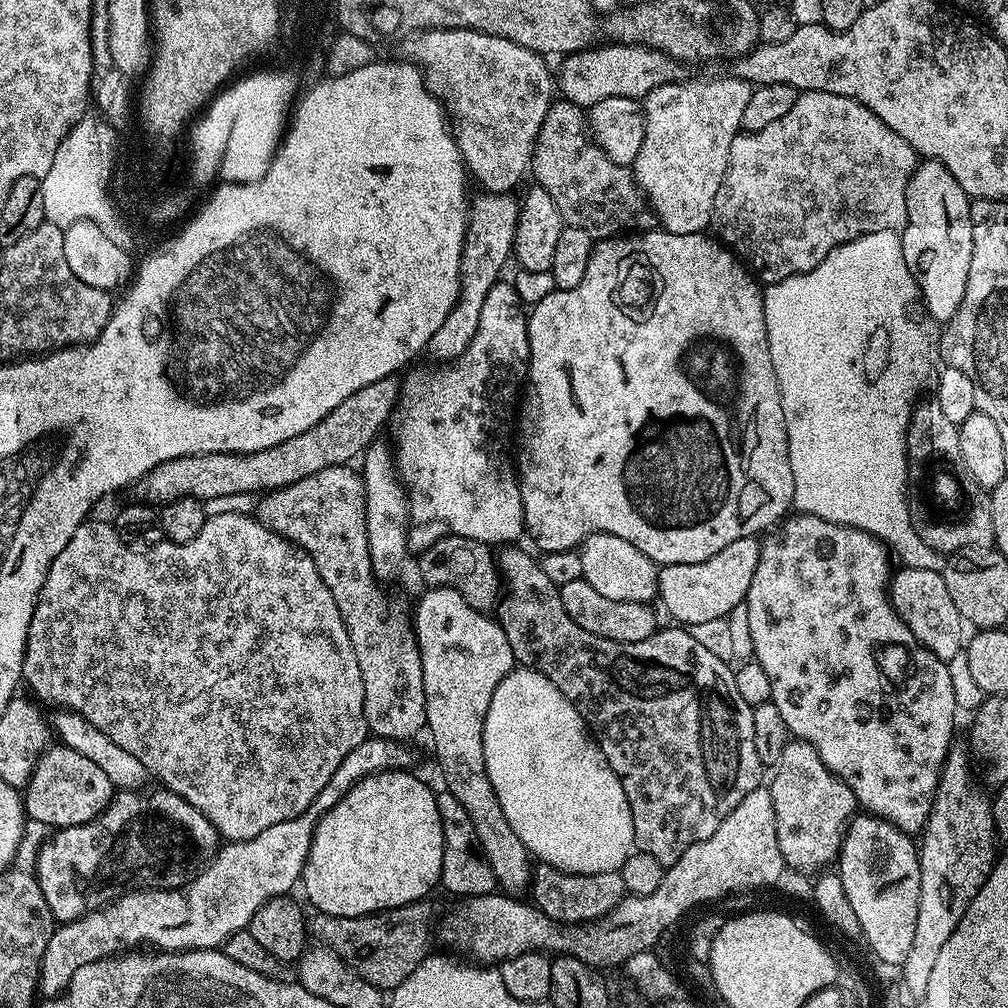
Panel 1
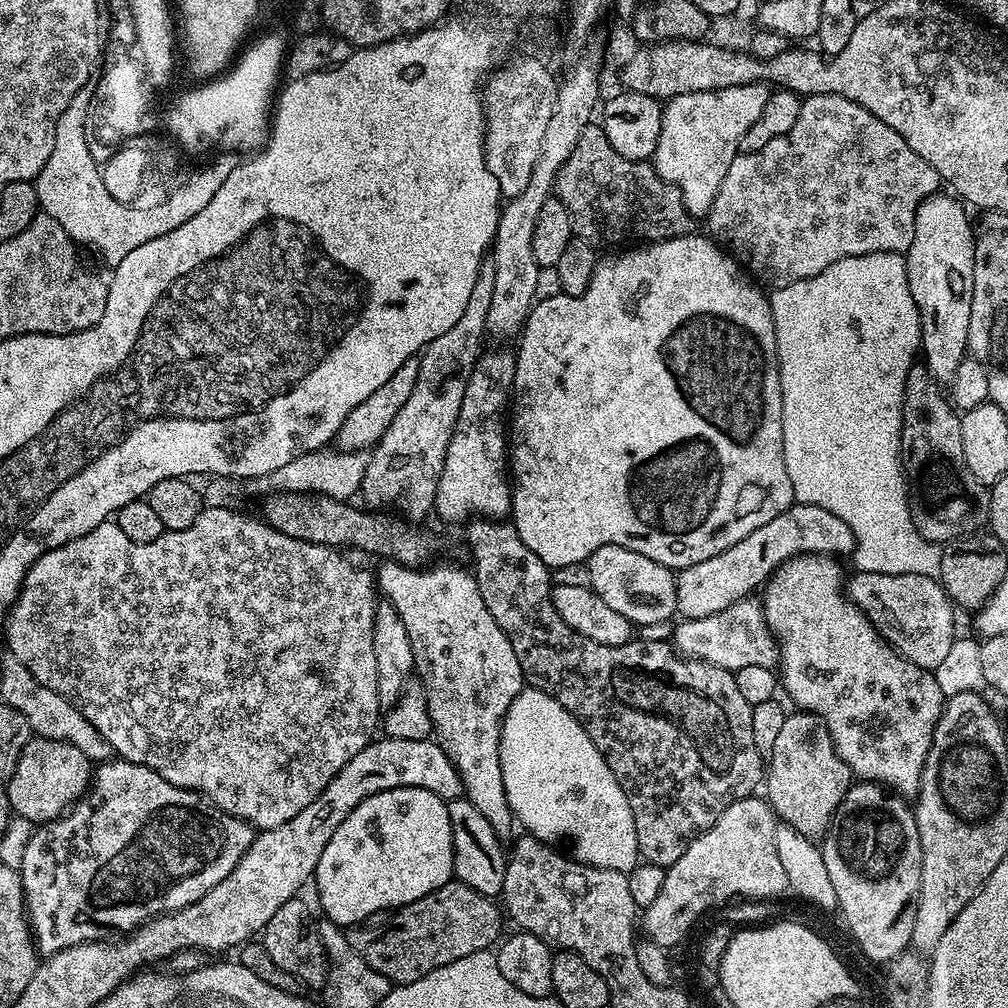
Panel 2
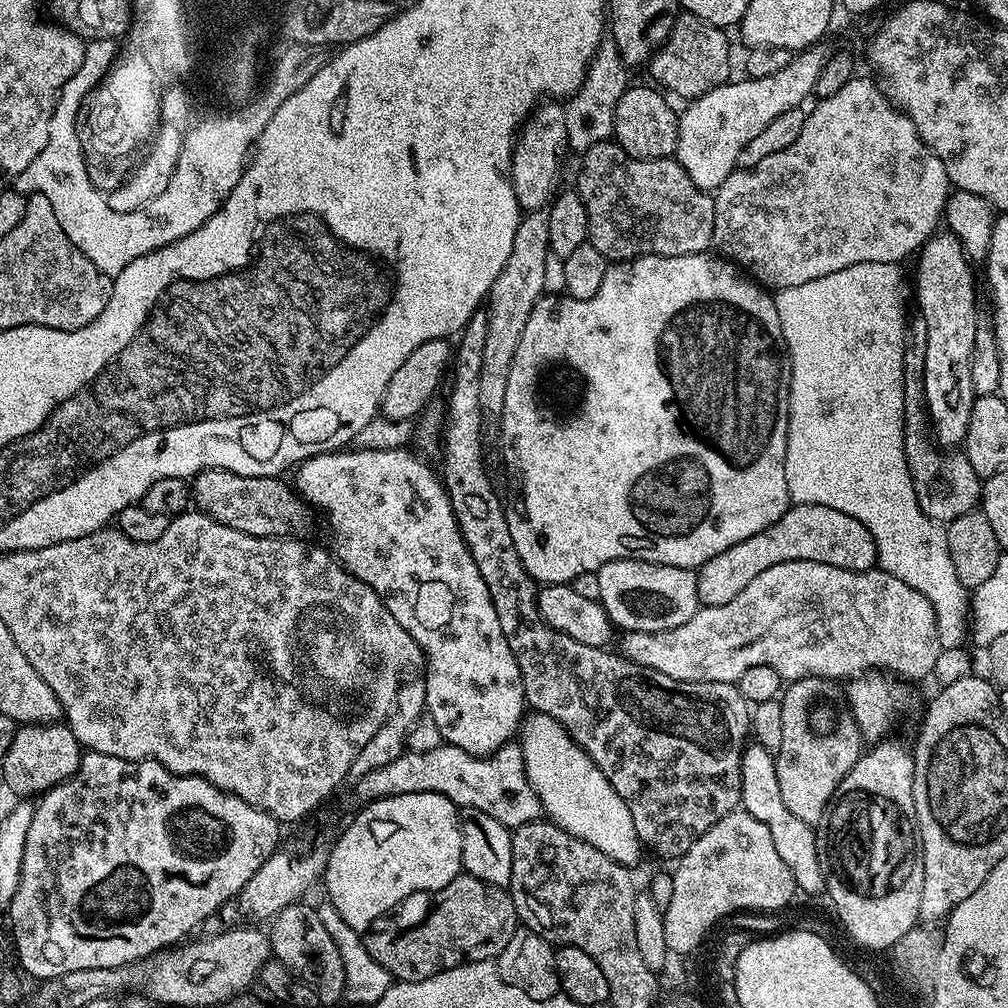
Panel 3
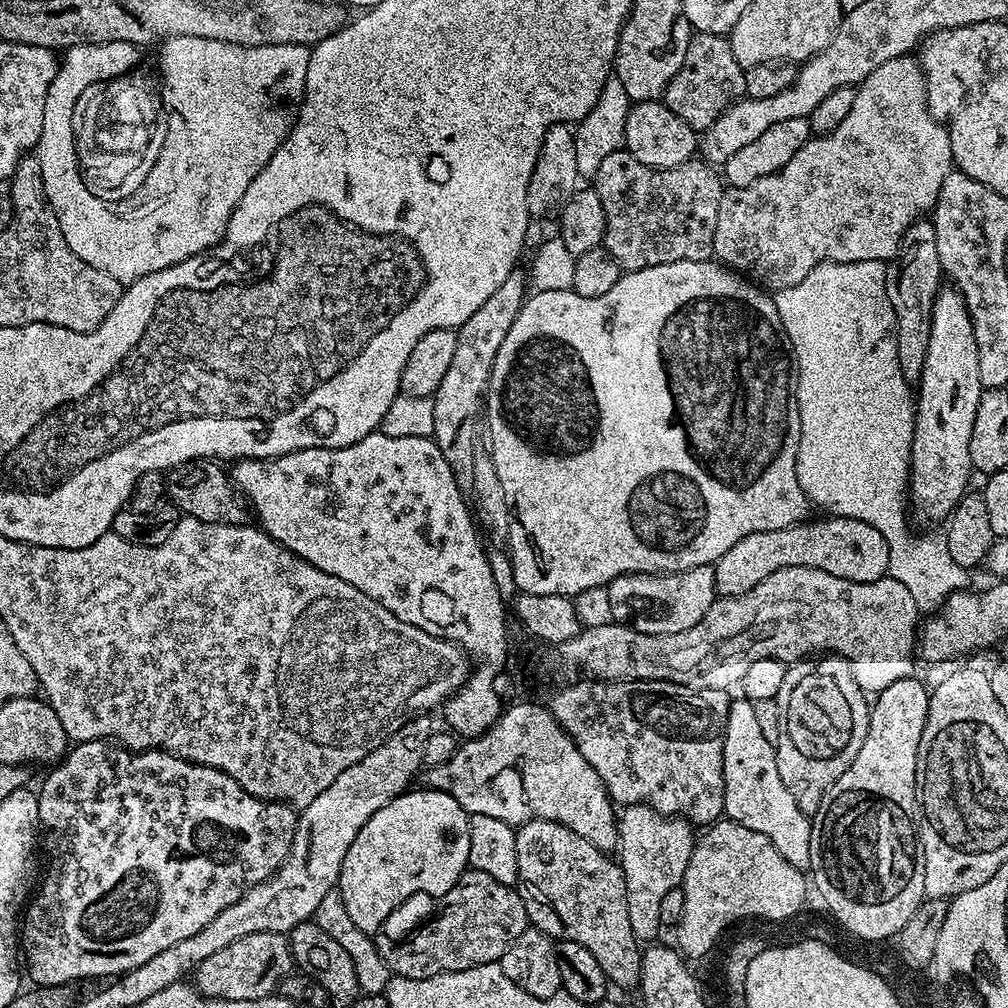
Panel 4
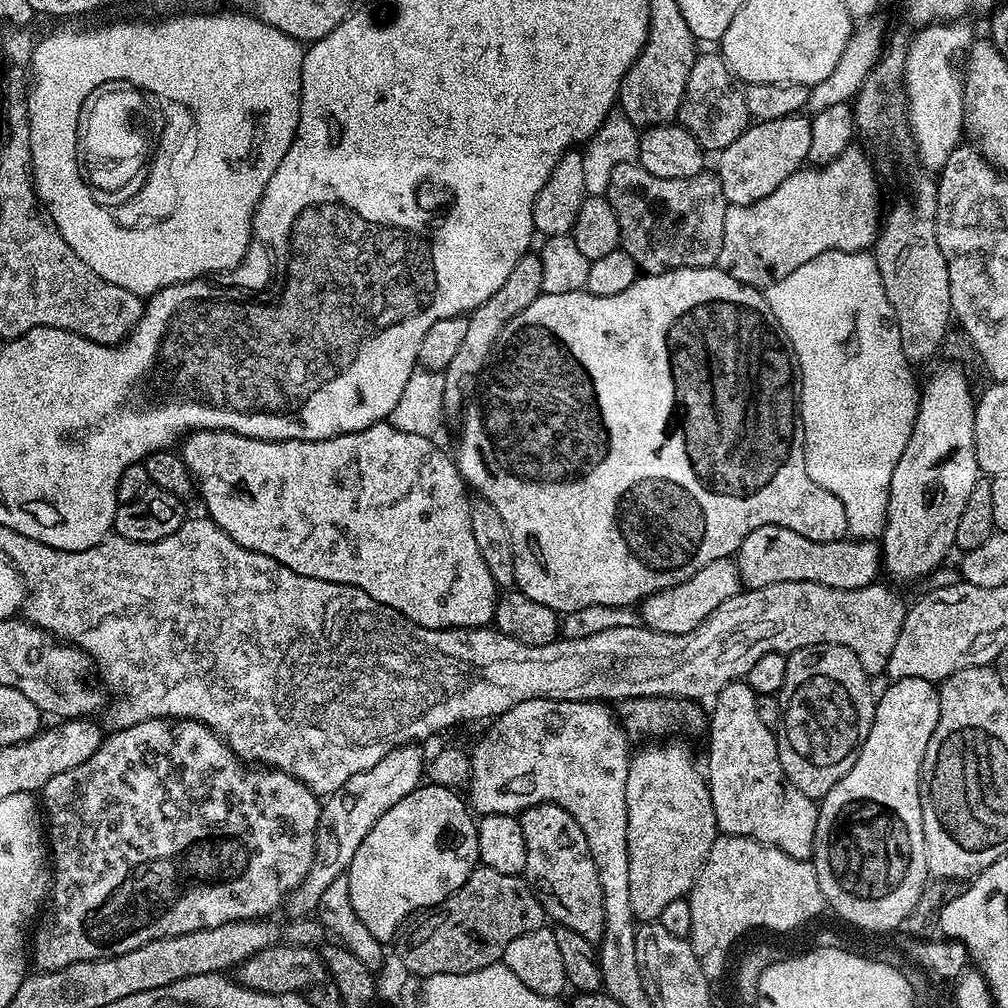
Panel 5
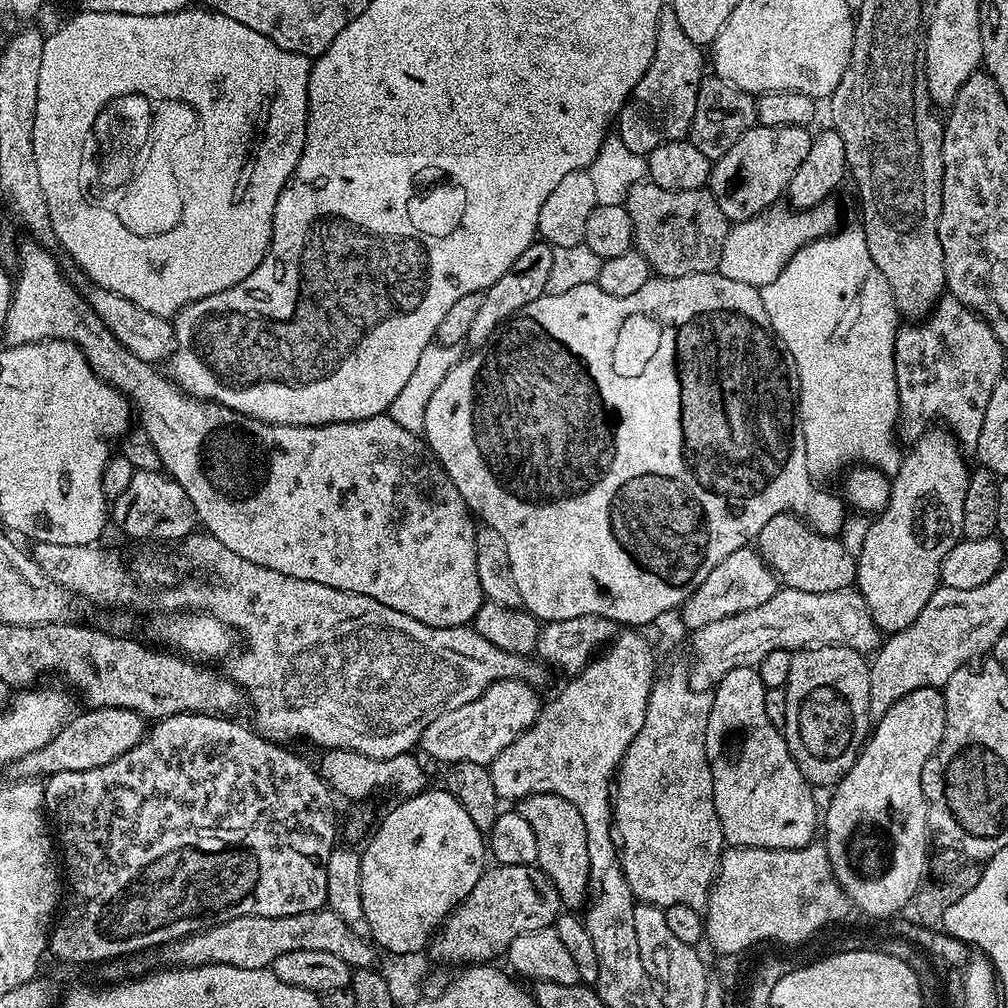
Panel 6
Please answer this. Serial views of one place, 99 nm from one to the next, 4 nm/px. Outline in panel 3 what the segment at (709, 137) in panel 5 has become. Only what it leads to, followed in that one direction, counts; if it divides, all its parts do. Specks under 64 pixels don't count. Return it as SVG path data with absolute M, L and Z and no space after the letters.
M689 12L679 13L672 22L668 43L657 48L646 65L646 71L657 80L665 93L681 96L691 102L719 84L729 83L732 72L732 48L728 45L729 33Z

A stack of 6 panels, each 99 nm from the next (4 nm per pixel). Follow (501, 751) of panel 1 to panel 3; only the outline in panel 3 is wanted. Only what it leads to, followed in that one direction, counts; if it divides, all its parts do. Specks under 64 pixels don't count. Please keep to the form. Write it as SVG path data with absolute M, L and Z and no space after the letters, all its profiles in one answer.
M541 712L525 715L518 743L524 755L524 773L540 799L543 815L551 823L602 850L614 862L625 866L639 862L642 845L634 830L634 818L630 818L630 806L557 720Z

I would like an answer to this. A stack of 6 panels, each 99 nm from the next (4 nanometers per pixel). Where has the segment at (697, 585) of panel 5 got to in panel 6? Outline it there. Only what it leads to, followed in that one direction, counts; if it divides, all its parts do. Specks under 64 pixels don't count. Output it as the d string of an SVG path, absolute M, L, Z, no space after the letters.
M745 546L734 550L730 558L722 558L710 574L706 574L706 582L690 594L690 598L682 605L684 627L695 630L710 622L718 622L722 618L730 618L734 614L742 614L746 610L754 610L754 606L762 606L778 591L778 577L760 557L755 547Z

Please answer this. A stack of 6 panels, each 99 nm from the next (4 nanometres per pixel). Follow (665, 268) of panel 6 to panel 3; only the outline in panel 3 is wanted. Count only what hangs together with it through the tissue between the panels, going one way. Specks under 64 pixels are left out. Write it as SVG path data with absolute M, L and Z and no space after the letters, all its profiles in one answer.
M612 140L598 142L583 153L574 191L582 198L588 215L588 243L610 262L636 260L639 256L685 256L708 252L713 247L714 202L711 191L694 186L690 174L674 158L639 160Z

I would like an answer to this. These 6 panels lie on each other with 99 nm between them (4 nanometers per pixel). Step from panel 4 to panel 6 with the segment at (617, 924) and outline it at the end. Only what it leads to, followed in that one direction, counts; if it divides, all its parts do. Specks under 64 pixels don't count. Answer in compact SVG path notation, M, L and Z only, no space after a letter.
M530 794L518 801L518 810L530 822L530 830L534 830L534 839L538 842L535 867L551 878L565 909L579 909L588 895L590 850L586 822L578 814L578 806L566 802L566 798L558 798L558 794Z

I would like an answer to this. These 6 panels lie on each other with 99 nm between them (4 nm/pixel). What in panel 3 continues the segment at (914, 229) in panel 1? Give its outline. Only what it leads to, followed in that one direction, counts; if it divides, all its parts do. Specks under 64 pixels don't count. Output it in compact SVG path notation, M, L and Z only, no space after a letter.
M944 230L934 234L918 253L916 264L916 304L920 307L919 319L926 322L926 366L924 367L924 393L928 403L930 432L937 445L952 450L963 445L966 426L970 426L970 410L977 398L970 382L970 358L974 350L976 317L976 276L972 273L973 261L969 260L964 247L951 232Z

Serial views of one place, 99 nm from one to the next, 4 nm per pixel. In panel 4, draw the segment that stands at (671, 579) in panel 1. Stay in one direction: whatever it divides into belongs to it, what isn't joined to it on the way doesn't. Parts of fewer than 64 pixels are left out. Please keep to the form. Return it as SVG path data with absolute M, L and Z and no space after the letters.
M829 515L828 520L801 522L792 528L782 530L762 530L758 534L750 534L742 538L742 542L734 542L726 554L716 561L716 591L721 597L741 596L758 582L770 578L774 570L782 570L786 566L810 566L814 570L826 570L826 574L834 574L834 578L846 578L846 582L878 582L883 576L888 575L890 562L890 546L886 546L886 538L874 526L866 526L866 522L858 522L854 518Z

